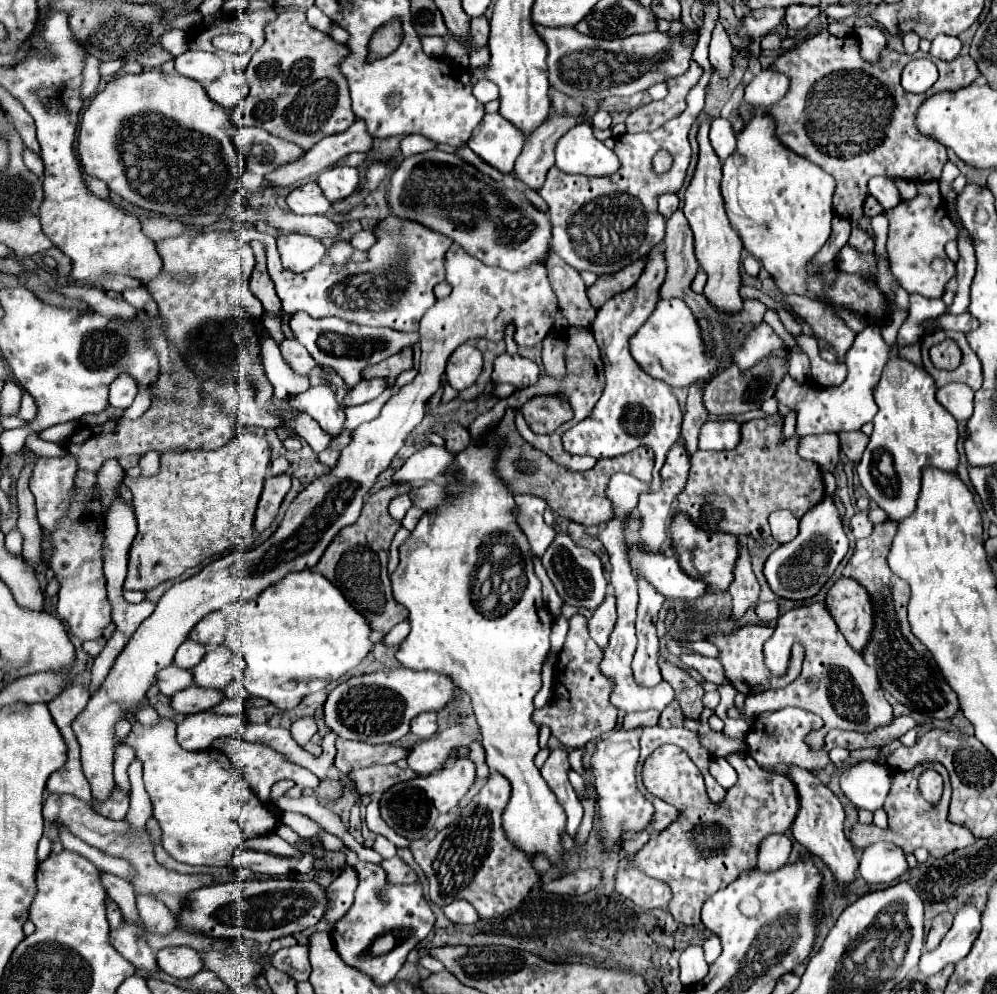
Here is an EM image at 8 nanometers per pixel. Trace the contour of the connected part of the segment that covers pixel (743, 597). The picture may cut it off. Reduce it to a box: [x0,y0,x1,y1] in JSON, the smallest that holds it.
[728,536,758,620]

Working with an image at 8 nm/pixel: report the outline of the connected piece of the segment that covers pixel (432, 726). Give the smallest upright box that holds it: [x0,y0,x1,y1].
[410,712,436,738]

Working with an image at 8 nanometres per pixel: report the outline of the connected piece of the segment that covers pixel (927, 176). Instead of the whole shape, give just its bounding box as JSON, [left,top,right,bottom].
[766,30,980,222]

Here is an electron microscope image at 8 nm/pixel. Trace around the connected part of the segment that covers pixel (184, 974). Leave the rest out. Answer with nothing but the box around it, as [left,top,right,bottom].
[156,946,202,978]

